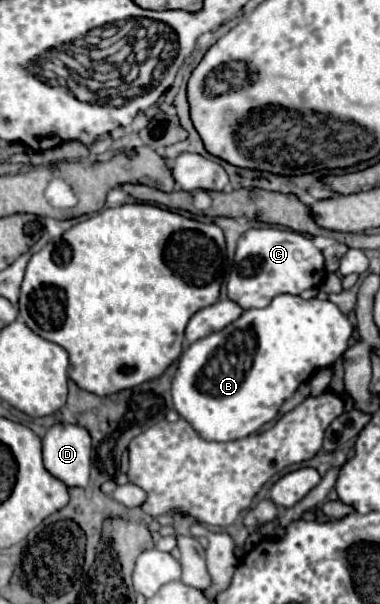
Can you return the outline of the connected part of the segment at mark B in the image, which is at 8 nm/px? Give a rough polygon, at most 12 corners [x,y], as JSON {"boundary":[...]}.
{"boundary":[[280,294],[190,344],[172,402],[204,440],[270,422],[354,328]]}

